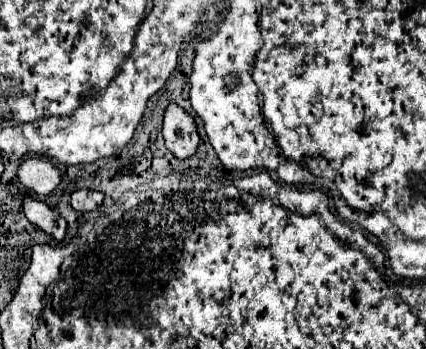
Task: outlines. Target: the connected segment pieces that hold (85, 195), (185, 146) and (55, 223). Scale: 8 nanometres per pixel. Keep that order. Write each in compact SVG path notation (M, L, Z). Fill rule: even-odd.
M76 190L72 194L72 208L76 212L92 212L96 210L104 200L104 194L102 192L96 192L96 190Z
M170 104L166 108L162 136L166 140L166 148L172 152L174 158L186 160L196 154L200 136L198 136L194 118L178 104Z
M24 198L24 214L34 226L38 226L46 234L50 234L54 240L58 240L58 242L64 240L66 220L60 214L56 214L54 210L50 210L44 202Z

